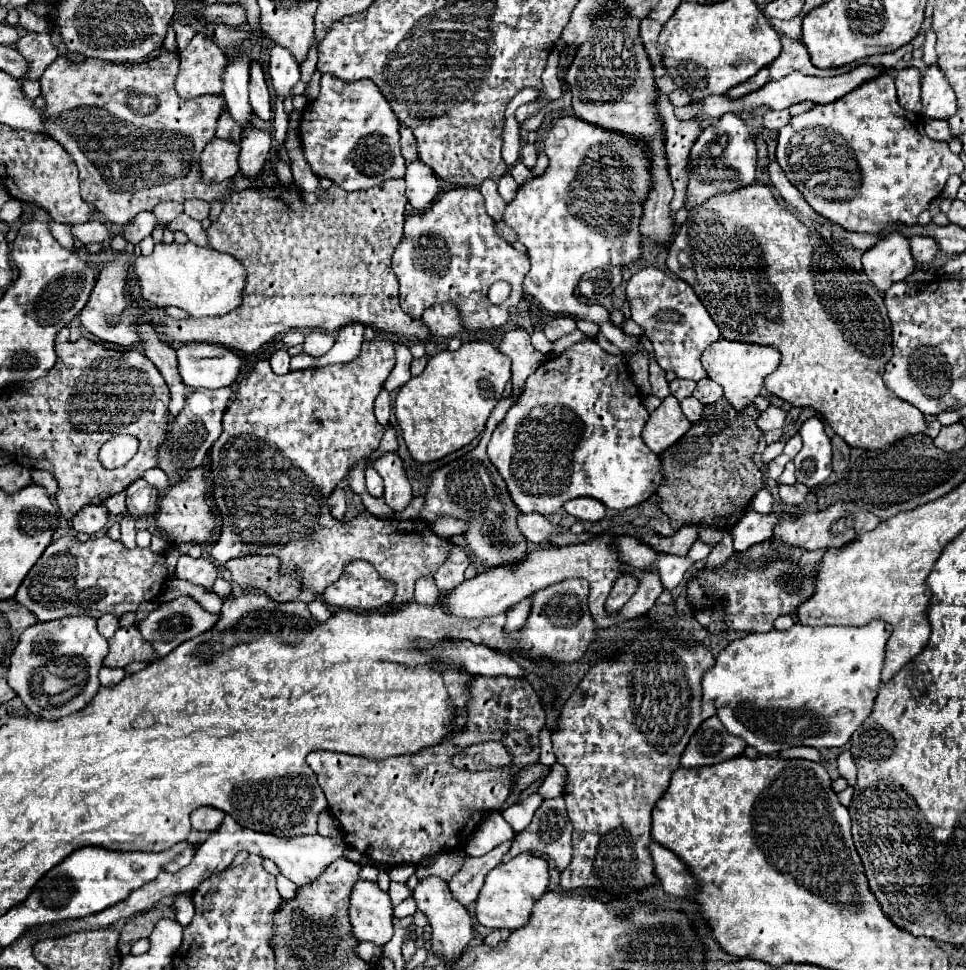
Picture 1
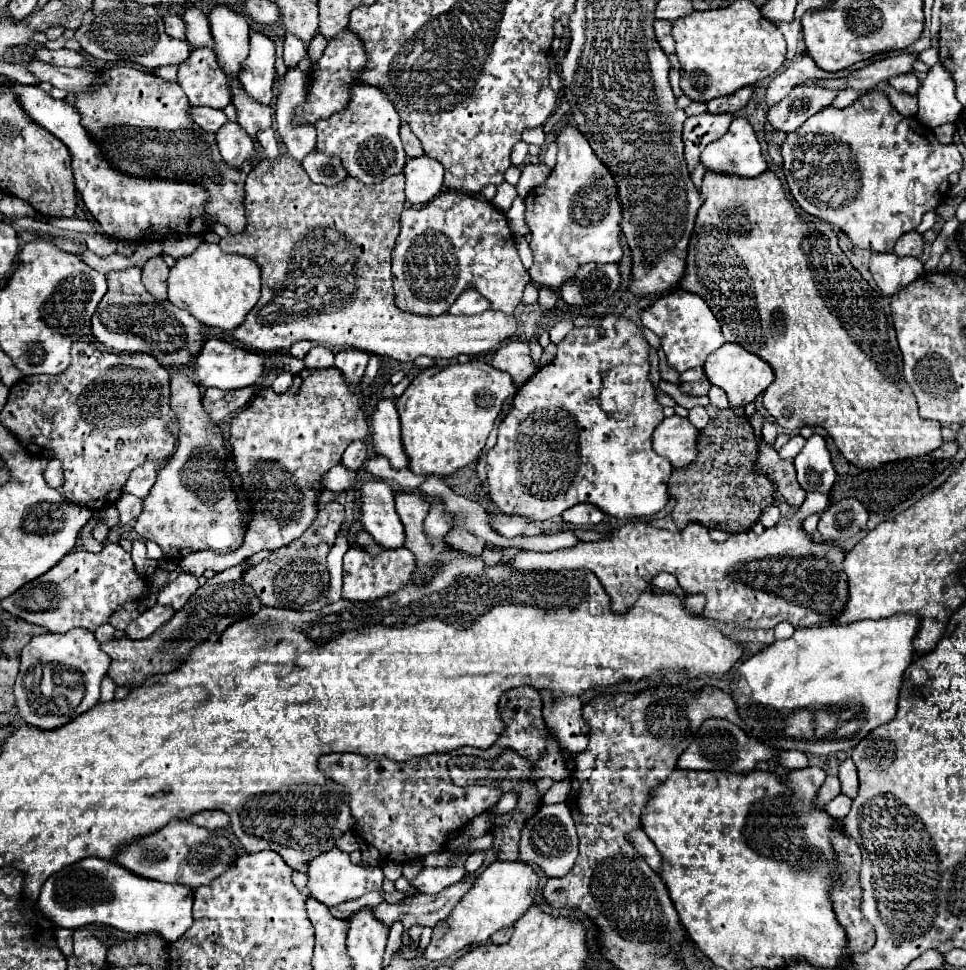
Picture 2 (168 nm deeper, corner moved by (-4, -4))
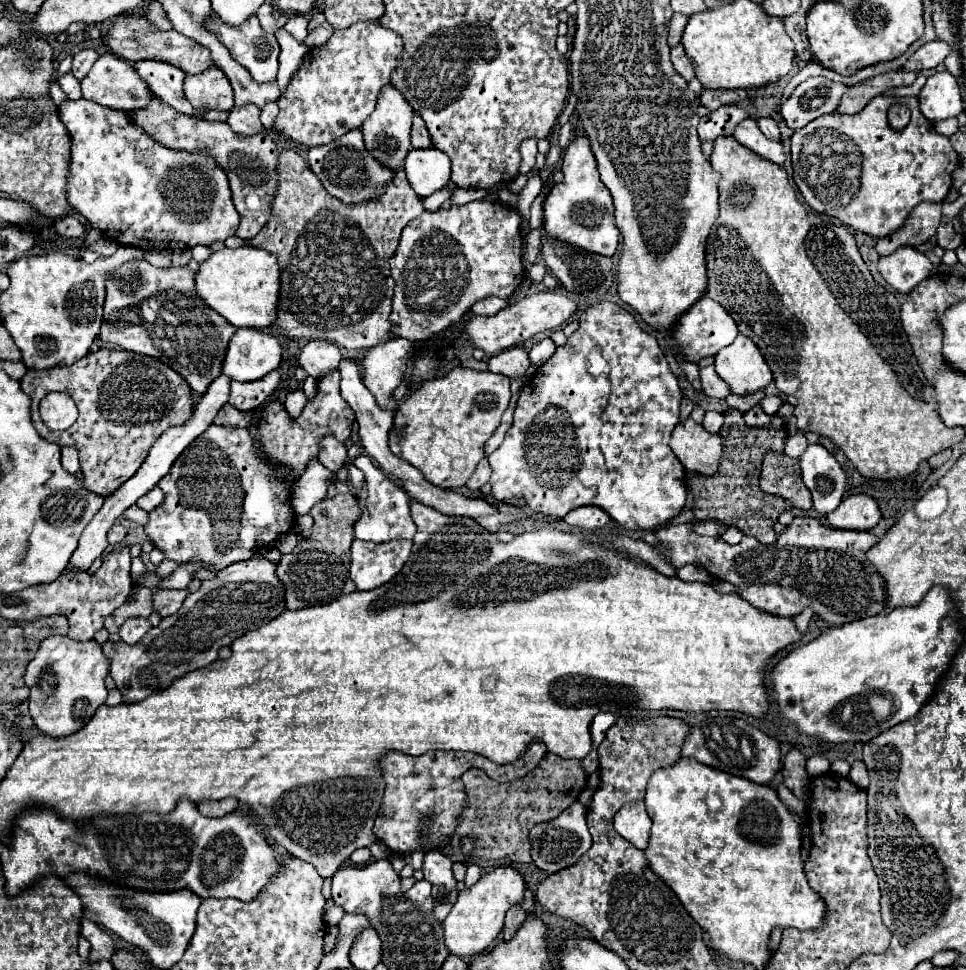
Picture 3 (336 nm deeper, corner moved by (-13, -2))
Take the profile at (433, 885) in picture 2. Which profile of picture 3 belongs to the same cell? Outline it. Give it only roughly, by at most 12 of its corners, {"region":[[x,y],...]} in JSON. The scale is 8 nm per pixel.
{"region":[[439,850],[423,860],[425,880],[455,890],[457,880],[451,860]]}

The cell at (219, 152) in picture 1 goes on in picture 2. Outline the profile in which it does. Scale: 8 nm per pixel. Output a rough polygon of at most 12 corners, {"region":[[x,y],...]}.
{"region":[[228,120],[216,142],[222,158],[240,166],[254,142],[238,122]]}

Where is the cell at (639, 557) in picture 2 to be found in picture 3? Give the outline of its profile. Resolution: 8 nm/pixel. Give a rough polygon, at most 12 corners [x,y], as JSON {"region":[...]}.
{"region":[[795,516],[775,544],[655,530],[675,570],[703,566],[781,618],[885,608],[869,532]]}

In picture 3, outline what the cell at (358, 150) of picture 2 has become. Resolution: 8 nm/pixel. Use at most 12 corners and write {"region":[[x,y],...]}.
{"region":[[391,84],[361,124],[367,152],[397,170],[413,108]]}

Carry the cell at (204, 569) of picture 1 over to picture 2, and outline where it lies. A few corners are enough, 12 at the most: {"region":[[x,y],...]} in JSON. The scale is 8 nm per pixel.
{"region":[[178,574],[160,590],[158,604],[180,610],[198,590],[198,578]]}

